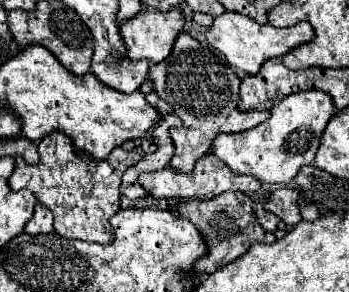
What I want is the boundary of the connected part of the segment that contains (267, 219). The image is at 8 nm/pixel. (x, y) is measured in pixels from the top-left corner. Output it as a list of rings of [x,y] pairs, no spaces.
[[[257,203],[257,207],[255,207],[255,215],[257,215],[257,219],[259,219],[259,223],[261,223],[261,227],[265,231],[275,231],[277,229],[279,217],[273,215],[273,213],[269,213],[269,211],[265,211],[261,203]]]

